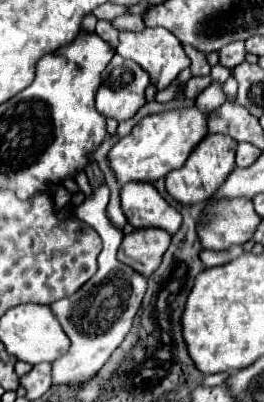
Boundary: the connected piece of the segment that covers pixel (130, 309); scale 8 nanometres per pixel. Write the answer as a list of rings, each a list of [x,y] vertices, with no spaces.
[[[100,187],[94,191],[92,199],[86,199],[78,209],[72,211],[73,219],[84,221],[98,231],[104,249],[98,255],[98,271],[92,275],[92,279],[82,285],[80,291],[72,297],[54,301],[50,305],[64,333],[70,337],[70,349],[60,359],[52,361],[52,385],[78,385],[84,379],[90,379],[128,335],[130,323],[140,309],[142,297],[146,293],[146,277],[116,259],[116,251],[124,235],[114,229],[106,217],[108,195],[108,187]]]

